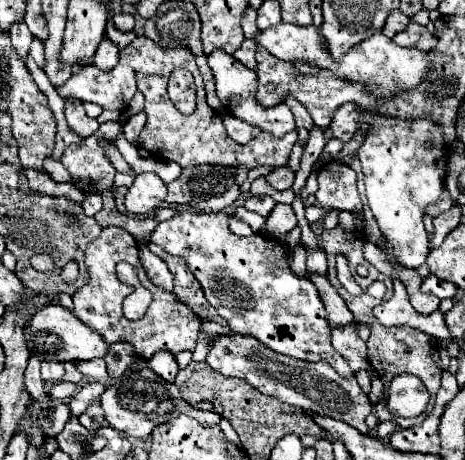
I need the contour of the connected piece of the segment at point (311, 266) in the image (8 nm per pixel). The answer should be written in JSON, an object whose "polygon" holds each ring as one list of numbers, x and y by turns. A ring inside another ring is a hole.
{"polygon":[[320,248,316,250,306,250,306,266,310,272,324,274,326,272,326,256]]}

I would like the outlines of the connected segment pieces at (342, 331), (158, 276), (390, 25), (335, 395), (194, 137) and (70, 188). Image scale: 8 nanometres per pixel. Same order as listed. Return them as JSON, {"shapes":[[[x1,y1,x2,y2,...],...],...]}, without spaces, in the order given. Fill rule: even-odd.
{"shapes":[[[354,320,352,324,342,326,342,328,330,328,334,350,340,352,340,356,344,356,344,360,350,364,354,372,366,370,370,366,366,358,366,342,358,336,358,326,360,324]],[[140,246,140,262,152,284,172,292,172,274,168,272,168,266,164,264,164,260,160,260,156,254,152,254,148,250,148,246]],[[394,10,390,16,388,16,388,20,386,20,386,24,384,24,384,34,388,34,390,38,394,36,394,34,398,34,398,32,402,32,402,30,406,30,406,26,408,26,408,22,410,22,410,18,406,16,406,14,402,14,400,10]],[[230,332,228,336,218,336,212,340,210,350,206,354,206,364,216,368,216,372,224,376,234,376,246,380,250,386,258,388,258,392,266,396,274,396,294,408,306,408,320,416,330,416,342,420,356,428,360,434,376,436,374,430,366,428,366,416,372,412,372,404,368,396,358,386,356,378,340,378,334,368,324,362,304,362,284,354,278,354,264,344,260,344,254,336]],[[138,36,132,44,128,44,120,52,120,62,126,62,126,64,130,64,134,68,136,80,138,80,138,90,144,92,144,98,146,98,144,112,146,112,148,120,146,120,146,126,144,126,144,130,140,134,140,144,152,156,172,160,172,162,176,162,180,166,192,166,192,164,220,164,220,166,244,164,248,168,256,168,256,166,284,166,288,162,292,146,298,140,296,130,288,132,282,138,276,138,276,136,272,136,268,132,262,132,258,138,250,140,246,146,234,142,228,136,220,114,206,104,204,82,202,82,202,76,198,72,196,62,194,62,194,56,192,56,192,52,188,48,162,48,154,40,148,40,146,36],[174,68,190,70,194,80,196,80,198,108,190,116,176,112,176,108,172,106,172,102,168,98,166,84,168,84,168,76,170,76,170,72]],[[28,168,26,170,26,178,30,182,30,188,36,190,36,192,44,192,48,196,65,196,80,205,84,201,85,194,78,190,72,183,54,182,44,170]]]}

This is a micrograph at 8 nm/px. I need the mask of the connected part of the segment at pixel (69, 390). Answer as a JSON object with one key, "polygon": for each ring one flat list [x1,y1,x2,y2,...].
{"polygon":[[60,382,60,384,56,384,52,388,50,396,56,398,56,400,64,400,64,398,74,396,74,392,76,392,76,384,72,384,72,382]]}

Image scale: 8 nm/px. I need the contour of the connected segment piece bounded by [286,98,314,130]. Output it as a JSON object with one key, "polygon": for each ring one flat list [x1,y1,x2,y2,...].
{"polygon":[[288,98,286,100,286,106,292,110,292,114,294,114,294,120,296,120,296,128,306,128,306,130,310,130,312,126,314,126,314,122,312,122,312,118,310,118,310,114,308,114,308,110,298,102,298,100,292,100,292,98]]}

